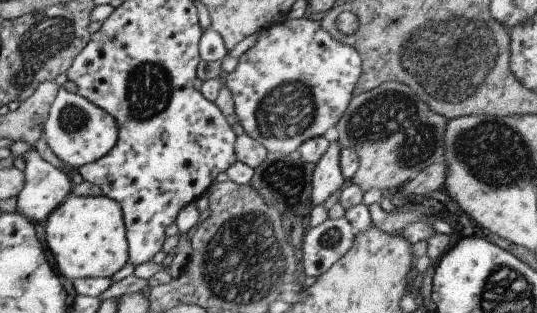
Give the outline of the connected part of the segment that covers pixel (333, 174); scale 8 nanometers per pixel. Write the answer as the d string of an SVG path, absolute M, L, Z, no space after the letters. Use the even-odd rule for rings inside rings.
M330 137L328 148L314 165L310 182L310 204L312 204L312 208L324 202L326 198L347 183L342 178L340 166L338 166L340 150L338 142Z

